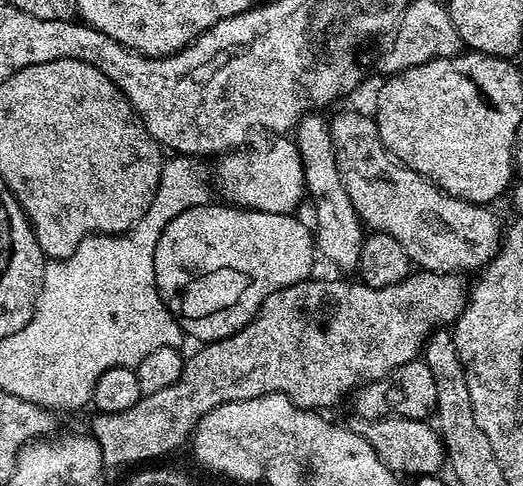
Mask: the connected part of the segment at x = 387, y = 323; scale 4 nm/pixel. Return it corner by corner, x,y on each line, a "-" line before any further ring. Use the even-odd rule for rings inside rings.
422,270
412,271
411,275
407,276
401,282
397,282
393,286
381,286
380,288
371,288
368,284
362,282
354,282
355,284
346,284
343,280
315,280
316,278
308,278
297,282
293,286
285,286
281,290
277,290
273,294
269,294
269,298
265,298
265,302
261,306
261,310
257,310
254,318
247,323
241,330
237,330
237,334
226,336
220,340
213,340
204,343
196,350
192,356
188,355
183,361
183,369
181,370
181,378
177,378
177,382
173,382
173,386
165,386
165,390
157,390
157,394
149,394
142,396
137,402
137,406
129,406
129,410
121,410
120,412
99,412
91,420
90,435
93,437
96,444
99,446
99,454
102,463
109,469
115,468
118,464
137,464
142,465
142,460
159,460
162,456
167,456
170,452
175,452
183,443
188,443
189,437
194,433
195,425
199,419
205,414
212,412
217,406
228,404
229,402
237,402
238,400
248,400
249,398
257,398
265,394
273,394
280,392
285,394
294,402
298,408
310,408
312,410
327,410
323,408
331,408
339,399
346,397
355,389
368,384
374,380
385,378
393,370
397,370
401,366
405,366
410,360
420,359
423,346
427,343
427,337
432,332
436,331
440,326
454,325
455,321
463,311
467,309
469,299
469,284
462,275
454,272
425,272

